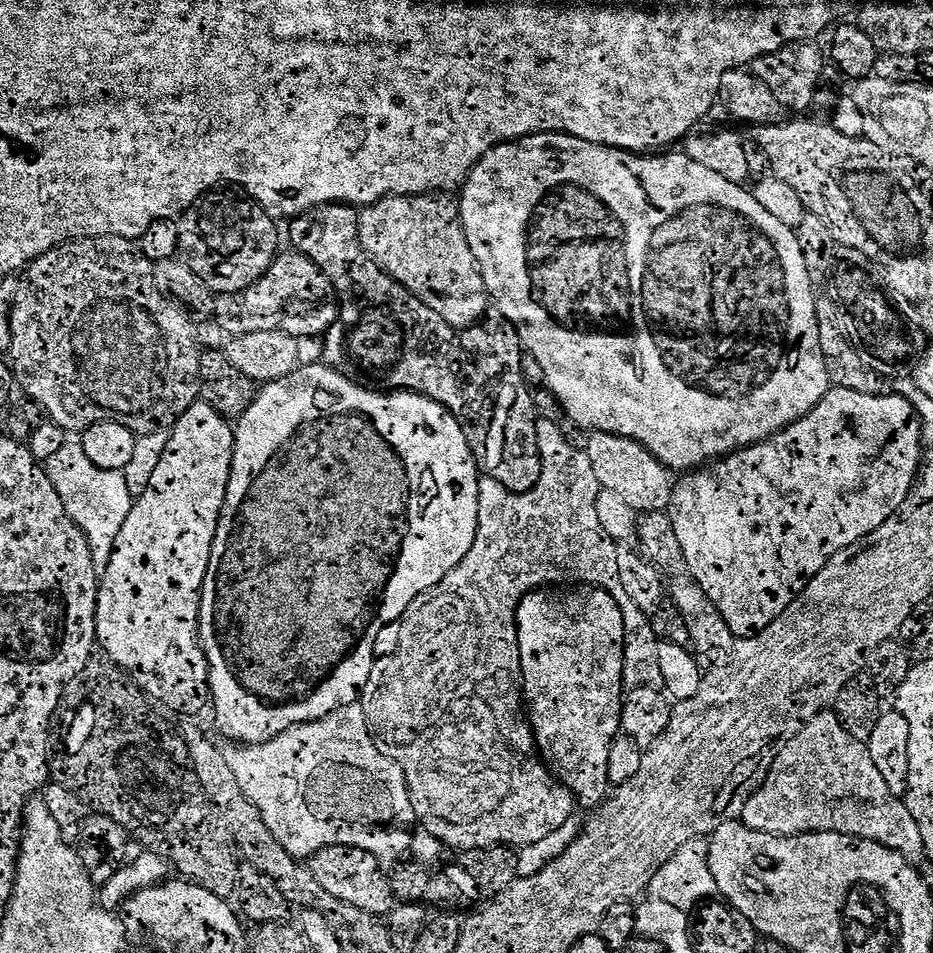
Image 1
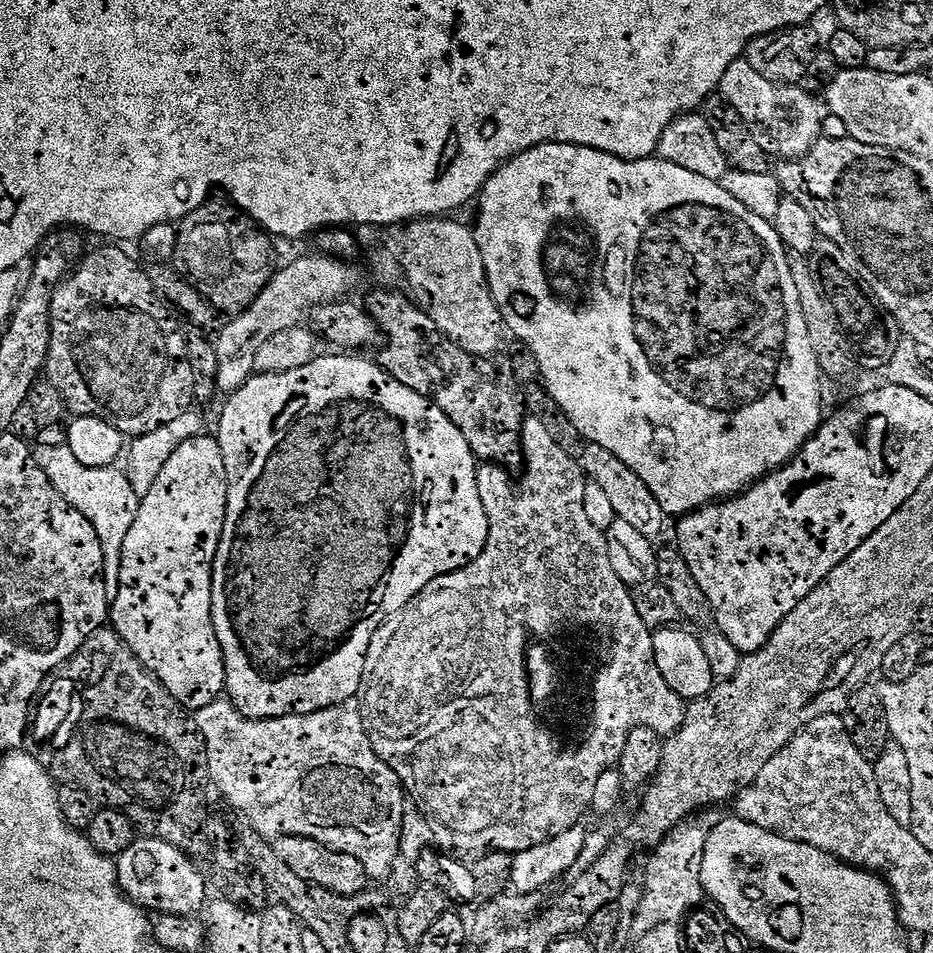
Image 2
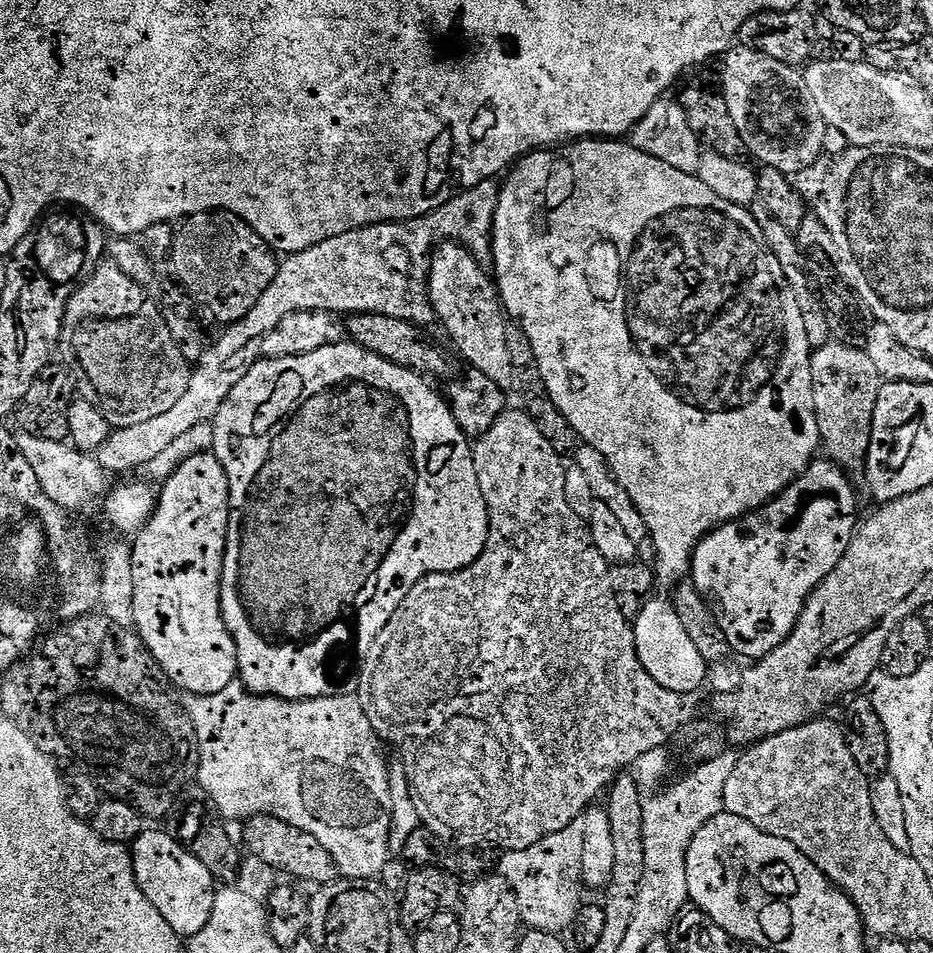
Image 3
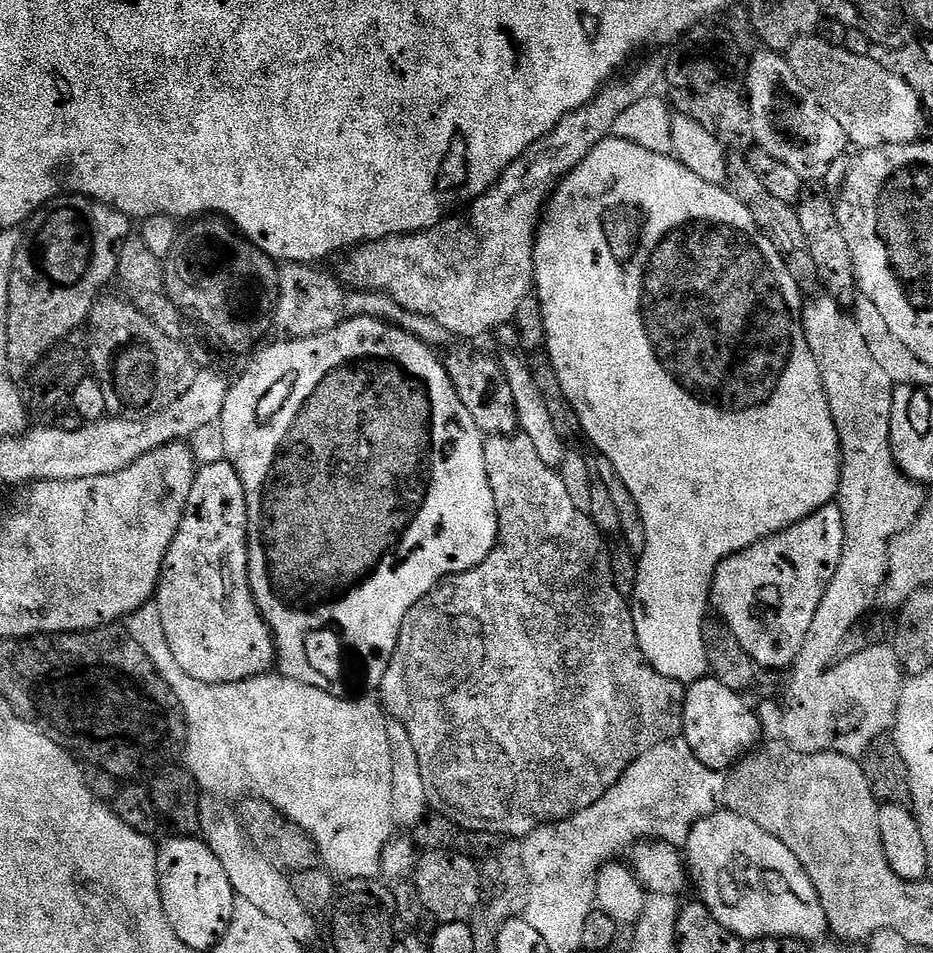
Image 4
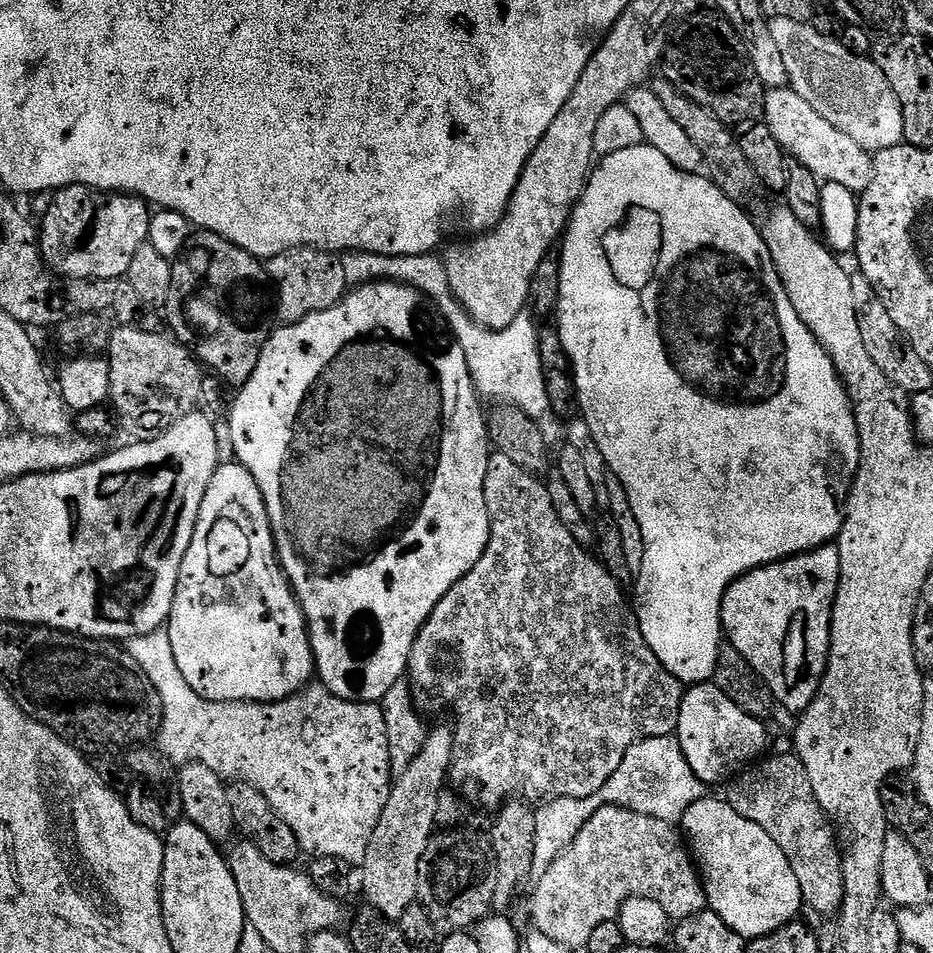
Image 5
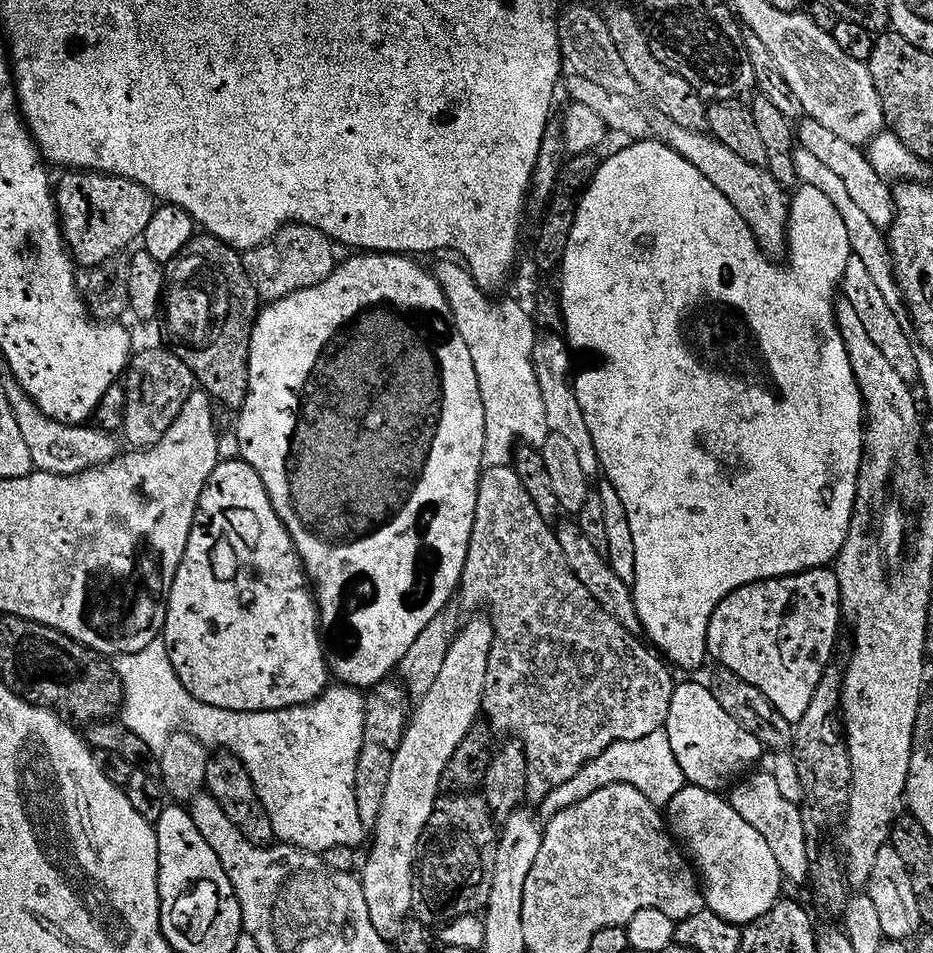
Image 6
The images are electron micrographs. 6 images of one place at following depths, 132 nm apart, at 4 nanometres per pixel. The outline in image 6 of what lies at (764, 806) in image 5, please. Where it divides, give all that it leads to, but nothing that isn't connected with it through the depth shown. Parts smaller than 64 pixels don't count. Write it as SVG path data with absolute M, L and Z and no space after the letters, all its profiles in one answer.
M764 770L757 776L751 776L741 779L731 789L730 803L733 810L742 814L742 818L746 818L746 822L750 822L750 826L754 826L754 830L758 830L766 842L770 842L770 850L774 850L774 858L778 858L778 866L787 881L793 880L796 884L807 881L810 876L810 835L803 829L801 805L790 802L778 790L771 771Z

